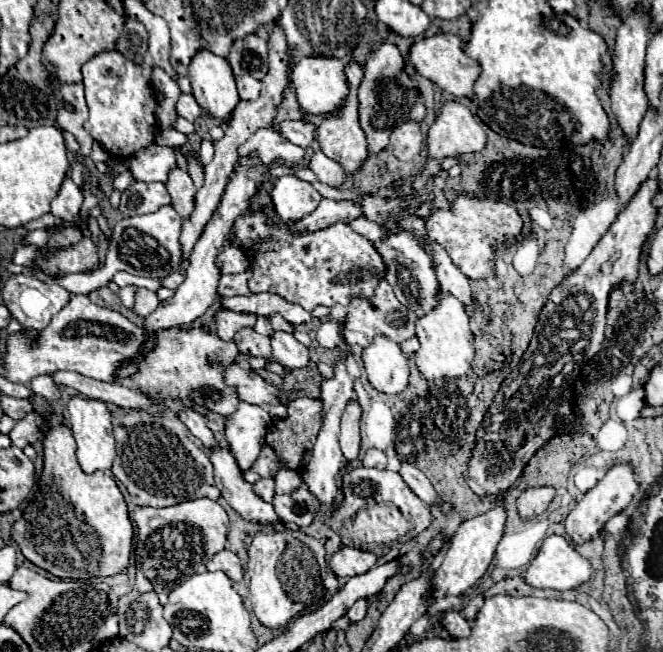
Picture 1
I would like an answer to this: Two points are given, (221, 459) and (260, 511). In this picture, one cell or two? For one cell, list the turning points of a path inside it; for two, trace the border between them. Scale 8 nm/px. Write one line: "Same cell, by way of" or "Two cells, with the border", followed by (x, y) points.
Same cell, by way of (235, 490)

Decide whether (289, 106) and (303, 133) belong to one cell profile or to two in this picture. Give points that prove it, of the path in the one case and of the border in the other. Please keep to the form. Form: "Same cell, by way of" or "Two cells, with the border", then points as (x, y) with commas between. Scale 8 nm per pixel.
Two cells, with the border (278, 131), (279, 124), (282, 121), (297, 121), (301, 119)

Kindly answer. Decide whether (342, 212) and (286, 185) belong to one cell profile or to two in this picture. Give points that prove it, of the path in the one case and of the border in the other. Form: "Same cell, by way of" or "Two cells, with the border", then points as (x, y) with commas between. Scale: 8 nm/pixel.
Two cells, with the border (288, 221), (297, 221), (301, 218), (305, 218), (305, 216), (309, 216), (309, 214), (312, 214), (317, 209), (317, 206), (319, 206), (323, 198)

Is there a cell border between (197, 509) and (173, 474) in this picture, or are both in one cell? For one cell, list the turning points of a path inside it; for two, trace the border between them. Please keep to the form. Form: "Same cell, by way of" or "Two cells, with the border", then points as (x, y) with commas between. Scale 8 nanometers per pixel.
Two cells, with the border (138, 507), (164, 508), (186, 502), (187, 500), (198, 500), (199, 498), (208, 497), (211, 500), (217, 501)

